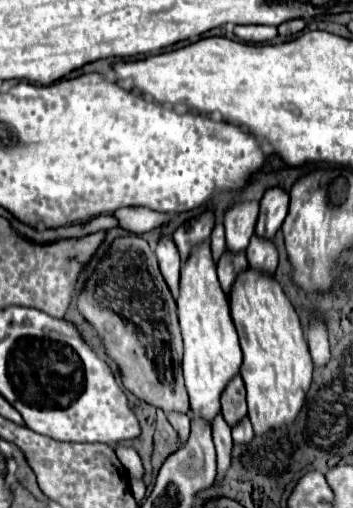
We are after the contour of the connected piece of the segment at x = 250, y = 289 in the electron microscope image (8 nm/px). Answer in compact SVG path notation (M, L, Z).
M242 272L238 276L238 284L234 284L234 294L230 294L230 308L232 308L232 320L236 324L240 346L244 352L244 362L240 368L240 376L246 384L246 400L248 400L248 416L254 428L256 436L264 436L276 428L290 426L306 400L306 392L312 384L312 358L308 354L308 344L298 320L296 310L292 308L290 300L284 296L280 284L272 276L262 276L260 272Z

